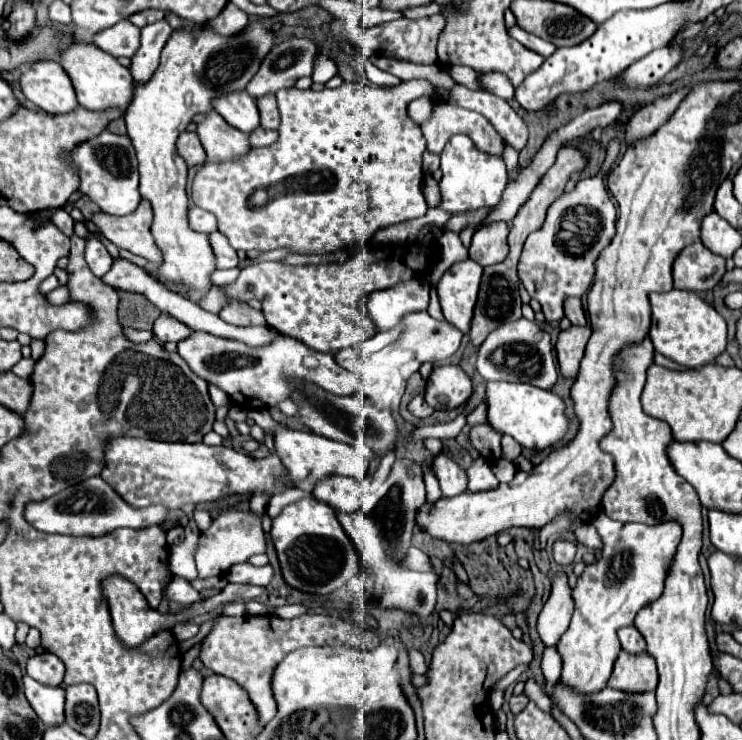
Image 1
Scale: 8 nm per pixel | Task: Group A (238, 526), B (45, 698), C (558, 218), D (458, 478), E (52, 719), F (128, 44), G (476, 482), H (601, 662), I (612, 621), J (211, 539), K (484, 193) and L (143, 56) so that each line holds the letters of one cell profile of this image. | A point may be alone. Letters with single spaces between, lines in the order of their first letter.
A J
B E
C
D
F
G
H I
K
L

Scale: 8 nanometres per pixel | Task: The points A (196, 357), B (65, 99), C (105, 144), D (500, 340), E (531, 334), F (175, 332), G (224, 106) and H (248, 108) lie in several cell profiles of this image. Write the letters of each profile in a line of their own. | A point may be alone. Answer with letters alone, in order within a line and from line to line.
A
B
C
D E
F
G H

